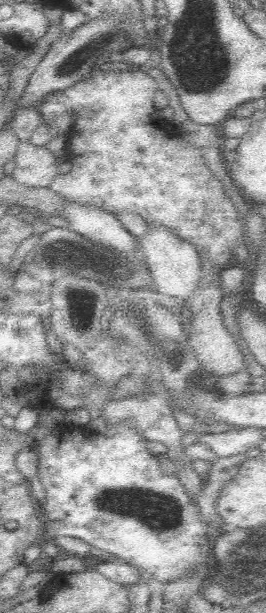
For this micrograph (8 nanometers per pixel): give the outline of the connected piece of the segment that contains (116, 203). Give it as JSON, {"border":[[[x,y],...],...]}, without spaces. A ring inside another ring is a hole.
{"border":[[[136,68],[130,71],[101,71],[72,84],[62,92],[49,95],[38,108],[44,123],[54,127],[56,119],[65,111],[72,111],[76,116],[73,123],[76,135],[72,139],[72,149],[76,155],[74,165],[70,172],[56,176],[49,187],[68,201],[98,205],[113,214],[132,209],[148,223],[172,227],[176,234],[194,245],[199,254],[212,258],[220,269],[224,269],[233,255],[233,248],[246,241],[244,223],[240,221],[234,204],[224,193],[221,181],[216,179],[205,164],[200,148],[177,137],[159,116],[154,108],[156,90],[154,79]]]}

